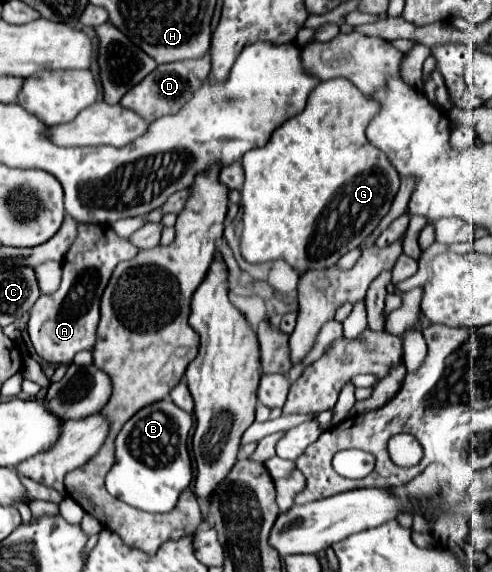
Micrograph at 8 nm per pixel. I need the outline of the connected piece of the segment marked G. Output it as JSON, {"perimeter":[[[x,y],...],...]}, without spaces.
{"perimeter":[[[326,80],[310,92],[308,104],[298,116],[276,128],[264,148],[244,154],[246,182],[240,192],[244,210],[240,250],[248,262],[258,264],[282,258],[300,274],[312,268],[330,268],[374,232],[390,210],[400,186],[396,168],[392,168],[390,160],[376,146],[368,144],[364,134],[378,110],[380,104],[362,94],[350,80]]]}

